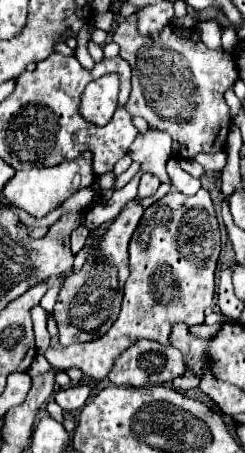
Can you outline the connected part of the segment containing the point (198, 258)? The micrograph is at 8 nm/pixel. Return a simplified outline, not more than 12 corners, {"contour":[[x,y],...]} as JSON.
{"contour":[[209,191],[167,193],[129,245],[125,311],[47,361],[101,381],[139,339],[203,323],[221,253]]}

